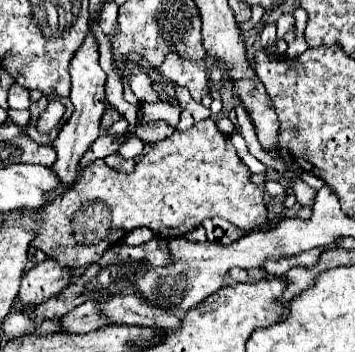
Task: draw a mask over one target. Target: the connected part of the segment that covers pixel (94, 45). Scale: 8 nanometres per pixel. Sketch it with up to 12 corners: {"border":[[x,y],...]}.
{"border":[[88,34],[70,62],[74,114],[54,140],[60,180],[74,184],[80,158],[100,136],[106,74]]}

